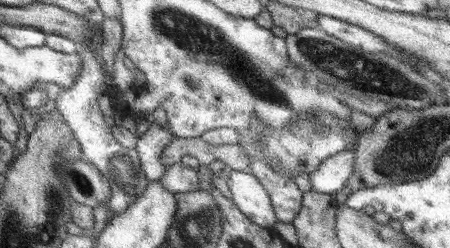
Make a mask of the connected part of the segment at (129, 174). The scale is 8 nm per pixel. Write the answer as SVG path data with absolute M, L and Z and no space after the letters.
M80 44L77 55L81 56L81 73L74 86L62 91L56 98L56 109L65 117L73 135L81 146L82 159L92 163L106 177L114 188L109 198L109 208L114 214L122 214L144 191L149 183L141 169L139 154L136 150L122 147L112 135L112 127L104 121L104 115L98 105L100 96L106 93L104 69L94 57L94 47Z

